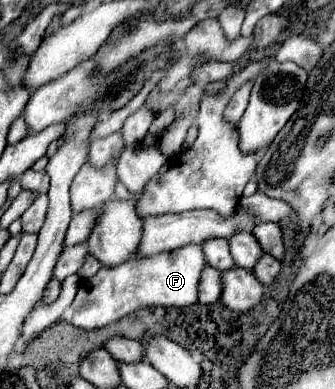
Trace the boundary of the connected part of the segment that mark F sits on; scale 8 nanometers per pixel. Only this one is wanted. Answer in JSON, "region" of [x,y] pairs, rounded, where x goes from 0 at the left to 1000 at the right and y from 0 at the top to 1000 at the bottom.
{"region":[[[570,627],[528,638],[522,648],[487,648],[487,658],[385,668],[337,689],[307,684],[272,720],[242,725],[230,761],[212,781],[212,833],[248,848],[278,848],[307,843],[433,787],[570,787],[588,776],[588,725],[612,679],[618,674],[606,663],[600,632]]]}

